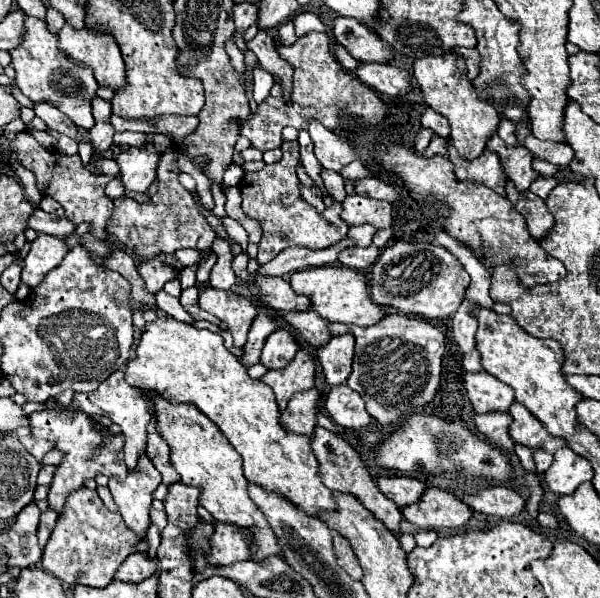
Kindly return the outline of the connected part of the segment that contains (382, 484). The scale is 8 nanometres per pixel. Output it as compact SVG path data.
M385 476L385 478L379 478L377 484L379 484L379 490L389 500L393 500L399 508L405 508L407 504L415 504L427 488L427 482L415 476Z

